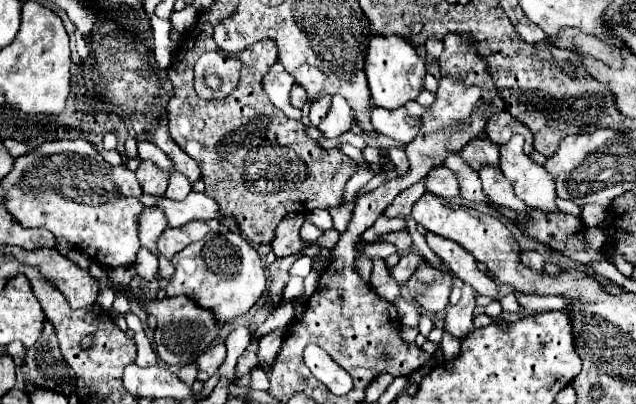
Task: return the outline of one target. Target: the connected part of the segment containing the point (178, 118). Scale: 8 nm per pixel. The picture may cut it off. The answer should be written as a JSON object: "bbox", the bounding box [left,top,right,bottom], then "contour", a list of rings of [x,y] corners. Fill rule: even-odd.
{"bbox":[168,41,356,243],"contour":[[[258,41],[252,47],[248,47],[242,57],[242,71],[240,81],[236,89],[226,99],[206,101],[200,99],[194,91],[192,83],[192,67],[174,63],[168,69],[168,79],[172,83],[172,95],[168,101],[168,129],[172,133],[172,139],[200,165],[202,179],[206,183],[206,195],[210,195],[220,209],[220,217],[232,217],[240,229],[240,233],[252,241],[252,243],[270,243],[274,237],[276,223],[286,213],[308,213],[316,207],[330,209],[340,205],[342,201],[342,189],[350,175],[356,169],[356,163],[340,153],[338,149],[322,149],[310,137],[304,133],[304,125],[298,121],[288,119],[278,107],[274,107],[268,101],[268,95],[262,87],[264,75],[270,71],[272,63],[278,61],[278,49],[274,41]],[[226,145],[224,159],[220,147]]]}

